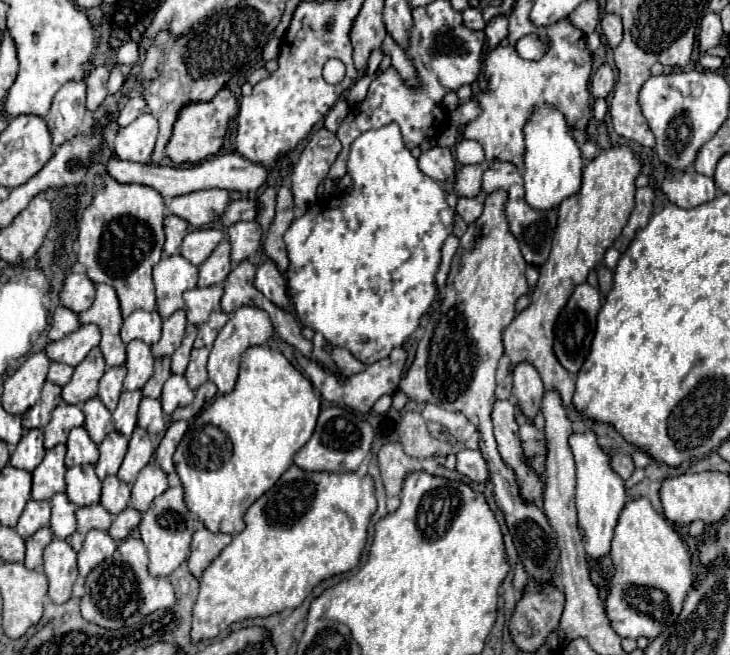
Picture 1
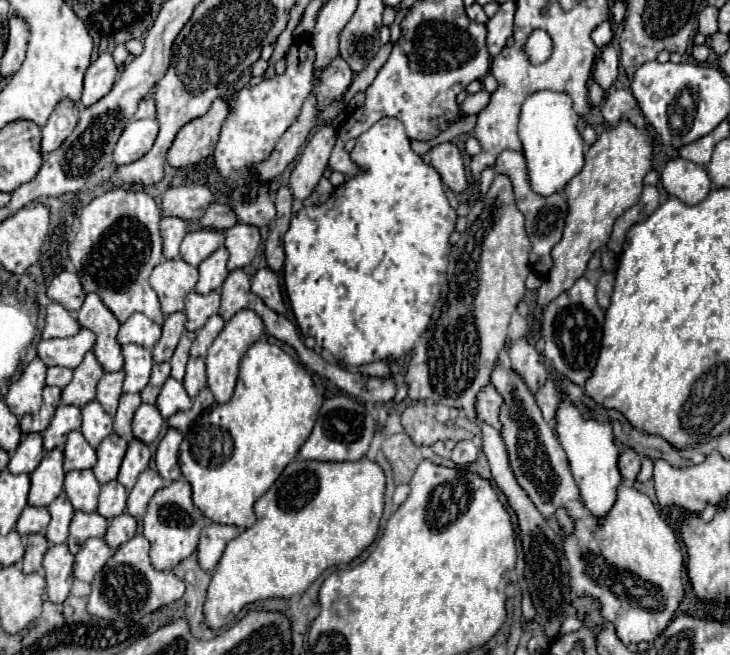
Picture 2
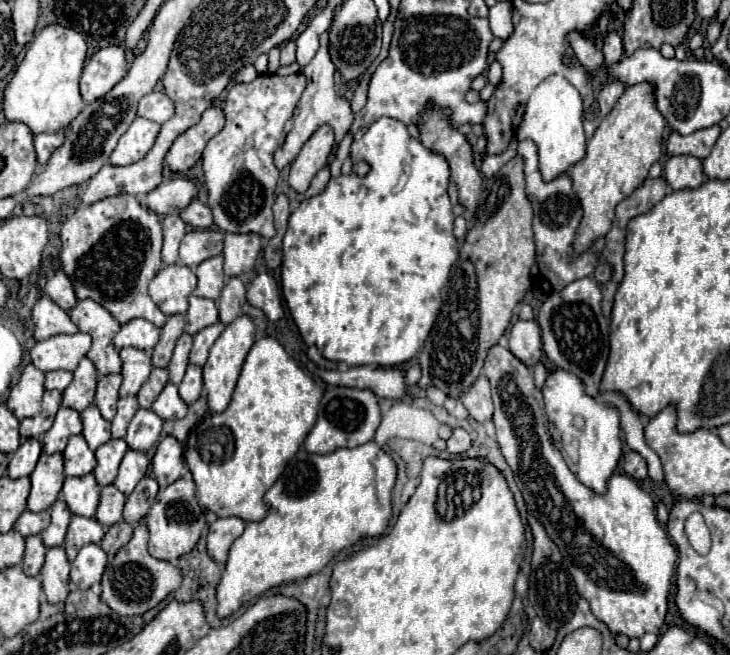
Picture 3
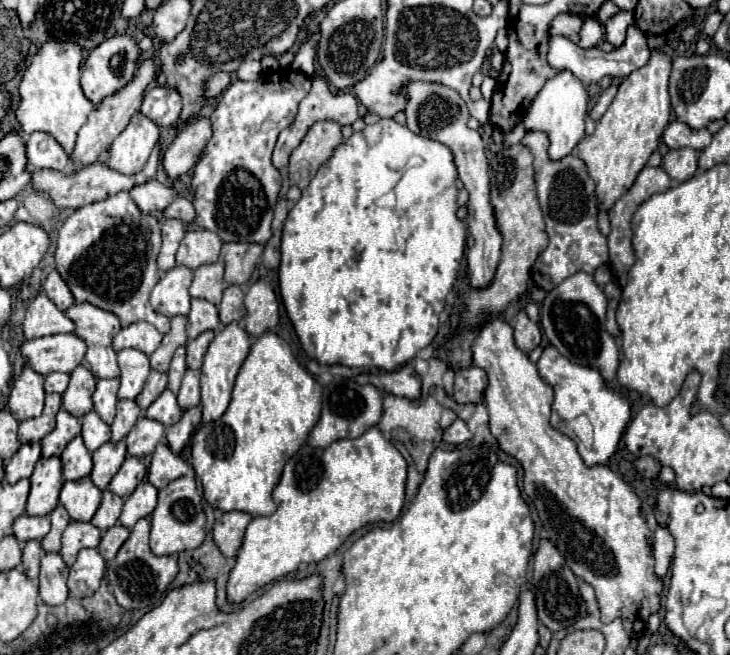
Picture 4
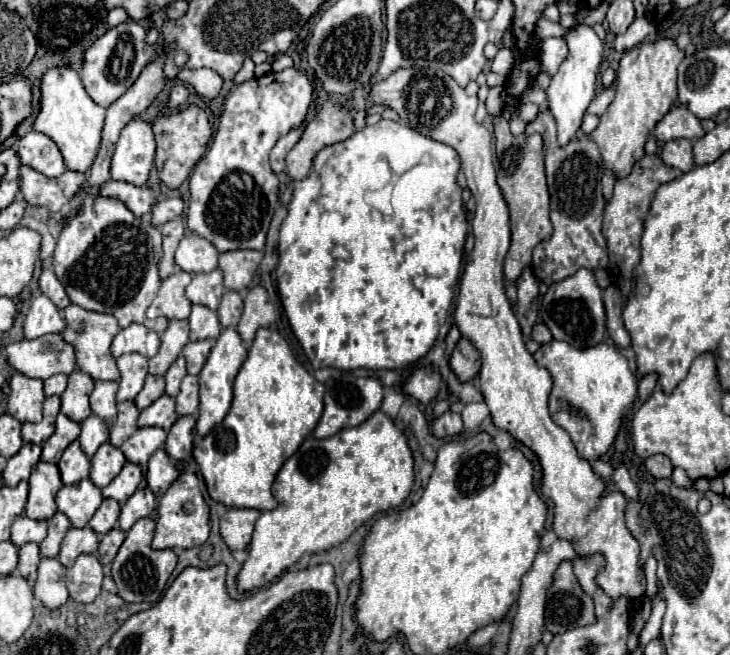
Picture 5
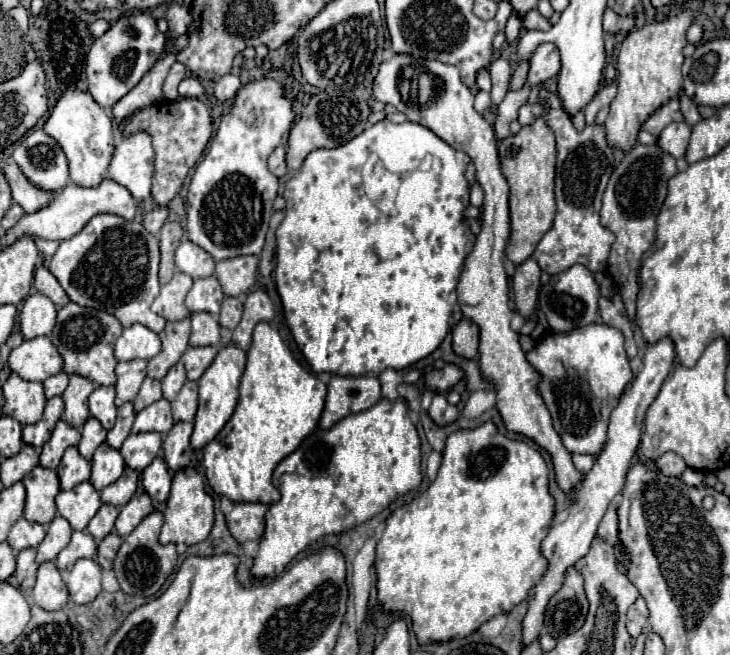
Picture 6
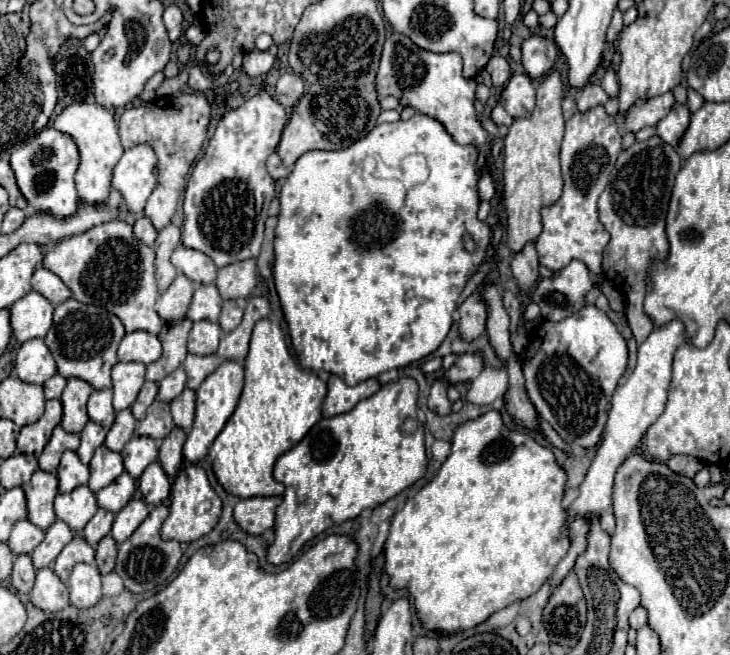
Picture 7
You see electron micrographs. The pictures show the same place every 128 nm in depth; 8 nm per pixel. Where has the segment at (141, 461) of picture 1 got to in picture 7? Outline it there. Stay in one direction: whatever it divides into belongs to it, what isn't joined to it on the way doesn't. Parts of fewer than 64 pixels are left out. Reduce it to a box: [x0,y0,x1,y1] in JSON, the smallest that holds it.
[96,472,134,514]

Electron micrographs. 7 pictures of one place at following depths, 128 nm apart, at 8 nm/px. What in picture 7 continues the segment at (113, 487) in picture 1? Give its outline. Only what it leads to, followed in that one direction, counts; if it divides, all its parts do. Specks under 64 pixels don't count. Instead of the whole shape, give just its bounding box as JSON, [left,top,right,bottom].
[84,508,114,546]

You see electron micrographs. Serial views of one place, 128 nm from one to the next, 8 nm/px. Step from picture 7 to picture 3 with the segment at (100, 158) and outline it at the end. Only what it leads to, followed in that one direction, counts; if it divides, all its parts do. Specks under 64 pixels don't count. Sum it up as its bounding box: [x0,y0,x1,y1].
[4,24,86,134]

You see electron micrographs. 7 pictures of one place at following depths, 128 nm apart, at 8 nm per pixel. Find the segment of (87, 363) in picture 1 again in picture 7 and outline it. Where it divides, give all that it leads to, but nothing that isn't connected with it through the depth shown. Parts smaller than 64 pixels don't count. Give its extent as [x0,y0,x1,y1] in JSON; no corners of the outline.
[60,378,92,434]

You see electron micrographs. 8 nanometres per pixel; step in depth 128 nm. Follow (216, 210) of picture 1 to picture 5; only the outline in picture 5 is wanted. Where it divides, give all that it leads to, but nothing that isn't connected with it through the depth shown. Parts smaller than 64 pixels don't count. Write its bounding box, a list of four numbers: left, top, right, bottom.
[98,180,156,216]

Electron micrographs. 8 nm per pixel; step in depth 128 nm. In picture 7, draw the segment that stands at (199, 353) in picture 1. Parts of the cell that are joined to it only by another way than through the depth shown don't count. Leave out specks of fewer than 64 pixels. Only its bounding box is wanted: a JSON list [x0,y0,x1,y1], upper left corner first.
[170,388,196,432]

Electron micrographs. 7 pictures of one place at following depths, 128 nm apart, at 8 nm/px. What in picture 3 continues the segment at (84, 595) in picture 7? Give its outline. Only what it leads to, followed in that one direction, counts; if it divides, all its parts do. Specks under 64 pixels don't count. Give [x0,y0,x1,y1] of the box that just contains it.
[70,544,106,590]

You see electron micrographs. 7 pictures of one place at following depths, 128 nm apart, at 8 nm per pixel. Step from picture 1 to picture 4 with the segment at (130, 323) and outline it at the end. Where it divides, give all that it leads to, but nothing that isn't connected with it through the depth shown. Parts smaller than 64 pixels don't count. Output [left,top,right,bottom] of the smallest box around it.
[114,322,162,356]

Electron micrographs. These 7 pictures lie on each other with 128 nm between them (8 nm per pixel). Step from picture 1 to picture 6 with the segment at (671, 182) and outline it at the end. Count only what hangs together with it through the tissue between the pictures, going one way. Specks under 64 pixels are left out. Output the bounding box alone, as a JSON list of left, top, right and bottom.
[658,122,690,158]

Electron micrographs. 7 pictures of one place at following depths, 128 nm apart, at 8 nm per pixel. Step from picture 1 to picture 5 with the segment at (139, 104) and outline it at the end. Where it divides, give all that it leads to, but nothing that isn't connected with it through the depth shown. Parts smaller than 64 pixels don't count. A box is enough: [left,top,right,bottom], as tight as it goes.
[168,84,190,108]

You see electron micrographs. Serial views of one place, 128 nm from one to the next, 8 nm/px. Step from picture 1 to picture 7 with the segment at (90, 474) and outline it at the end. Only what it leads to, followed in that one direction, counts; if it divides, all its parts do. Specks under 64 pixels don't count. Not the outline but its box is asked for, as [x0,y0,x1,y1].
[54,486,96,532]

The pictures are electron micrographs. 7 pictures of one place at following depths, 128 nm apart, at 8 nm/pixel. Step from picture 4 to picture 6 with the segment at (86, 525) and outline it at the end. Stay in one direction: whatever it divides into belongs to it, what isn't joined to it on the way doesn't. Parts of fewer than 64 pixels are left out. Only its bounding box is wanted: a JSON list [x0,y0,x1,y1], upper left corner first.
[56,532,96,572]

